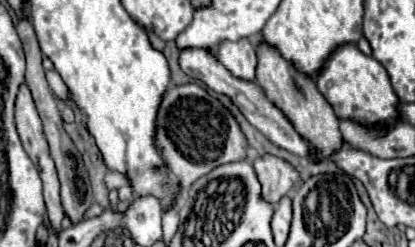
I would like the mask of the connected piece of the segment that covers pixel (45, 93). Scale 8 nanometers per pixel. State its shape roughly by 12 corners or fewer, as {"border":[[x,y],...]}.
{"border":[[28,18],[18,20],[26,84],[58,170],[64,214],[94,204],[88,168],[64,132]]}

